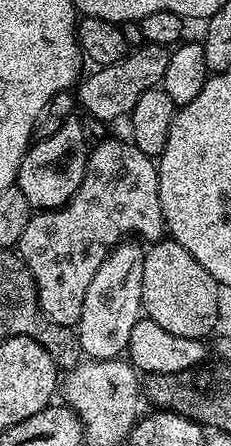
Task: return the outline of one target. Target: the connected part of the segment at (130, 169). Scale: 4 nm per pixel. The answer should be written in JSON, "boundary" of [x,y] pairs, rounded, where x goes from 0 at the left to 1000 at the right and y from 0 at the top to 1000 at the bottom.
{"boundary":[[[468,307],[394,327],[364,399],[312,444],[264,469],[143,475],[78,565],[156,637],[177,697],[234,724],[325,731],[355,706],[372,643],[468,565],[576,527],[658,545],[714,522],[680,363],[597,339],[567,314]]]}

